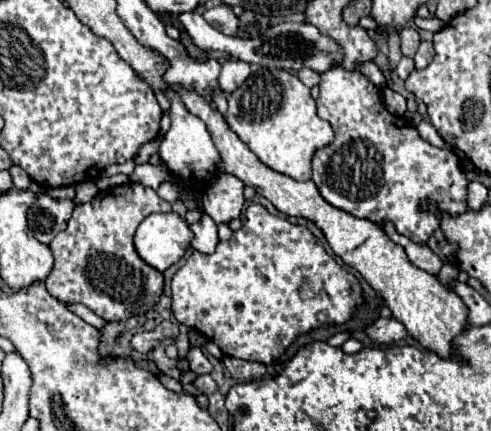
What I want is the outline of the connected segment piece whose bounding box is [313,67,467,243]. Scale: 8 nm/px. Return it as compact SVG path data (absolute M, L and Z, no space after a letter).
M333 67L321 75L319 89L321 95L317 99L317 113L321 119L329 121L335 131L333 143L319 149L313 157L313 181L325 201L335 205L337 209L379 225L383 219L389 219L395 223L397 233L409 237L415 243L429 241L429 237L439 229L439 215L433 209L429 209L427 213L419 209L419 201L423 197L431 197L441 213L459 215L467 209L467 177L461 171L455 153L433 147L431 143L421 139L415 125L409 125L397 115L391 115L381 101L379 87L369 83L369 79L365 79L359 71Z

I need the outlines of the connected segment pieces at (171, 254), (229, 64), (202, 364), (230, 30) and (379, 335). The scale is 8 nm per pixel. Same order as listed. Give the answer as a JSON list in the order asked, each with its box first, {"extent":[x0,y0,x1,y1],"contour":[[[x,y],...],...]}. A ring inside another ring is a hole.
[{"extent":[133,211,191,273],"contour":[[[173,211],[145,217],[133,237],[139,257],[161,273],[185,255],[191,239],[189,225]]]},{"extent":[219,59,251,93],"contour":[[[229,59],[223,63],[221,75],[219,75],[219,85],[225,93],[233,93],[249,75],[251,75],[249,63],[239,61],[239,59]]]},{"extent":[187,347,211,375],"contour":[[[199,347],[189,349],[189,353],[187,353],[187,361],[189,361],[191,371],[195,371],[197,375],[211,373],[211,363],[209,363],[209,359],[203,355],[203,351],[201,351]]]},{"extent":[203,5,239,35],"contour":[[[217,5],[213,9],[207,9],[203,13],[203,17],[207,17],[207,23],[211,27],[215,27],[217,31],[225,33],[225,35],[237,35],[237,27],[239,27],[239,19],[235,17],[235,13],[225,7],[225,5]]]},{"extent":[365,319,407,345],"contour":[[[375,319],[367,329],[365,329],[365,335],[377,343],[383,343],[383,345],[389,345],[389,343],[395,343],[395,341],[401,341],[407,337],[407,331],[405,327],[397,321],[397,319]]]}]

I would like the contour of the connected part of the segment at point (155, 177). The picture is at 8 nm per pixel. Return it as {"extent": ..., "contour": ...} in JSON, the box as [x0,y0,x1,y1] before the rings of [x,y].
{"extent":[129,163,169,189],"contour":[[[143,163],[143,165],[135,165],[135,171],[129,175],[129,179],[133,183],[141,183],[141,185],[157,189],[163,181],[169,181],[169,173],[163,165]]]}

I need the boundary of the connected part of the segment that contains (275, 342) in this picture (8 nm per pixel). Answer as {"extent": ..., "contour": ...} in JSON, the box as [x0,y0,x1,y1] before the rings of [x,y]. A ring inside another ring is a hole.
{"extent":[171,203,363,363],"contour":[[[249,203],[241,215],[241,221],[243,227],[235,231],[229,241],[219,241],[215,253],[205,255],[193,251],[187,263],[173,275],[171,311],[181,325],[201,331],[229,357],[271,363],[283,355],[299,335],[321,325],[347,323],[357,307],[363,305],[359,279],[343,269],[307,227],[293,225],[283,217],[275,217],[259,203]],[[303,285],[311,287],[313,299],[301,299],[299,289]]]}

